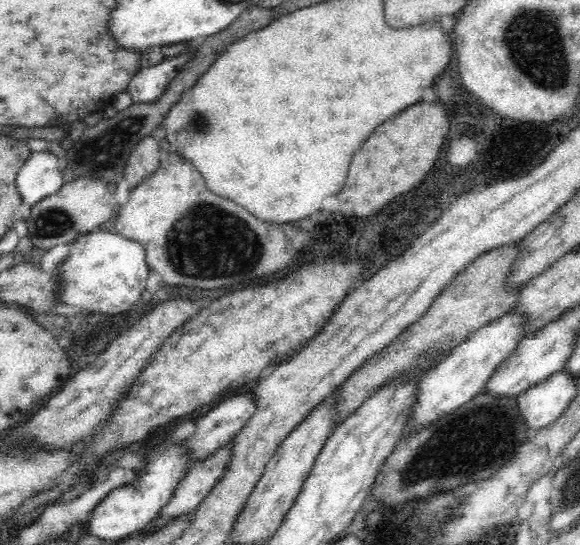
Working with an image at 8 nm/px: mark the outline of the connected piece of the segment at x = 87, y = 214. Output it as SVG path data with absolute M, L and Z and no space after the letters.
M77 177L77 180L64 186L52 196L36 203L25 223L26 237L29 238L34 248L49 250L58 244L67 244L75 241L80 235L93 232L99 224L113 220L113 212L118 210L118 202L114 199L116 184L106 184L101 180L88 180Z

